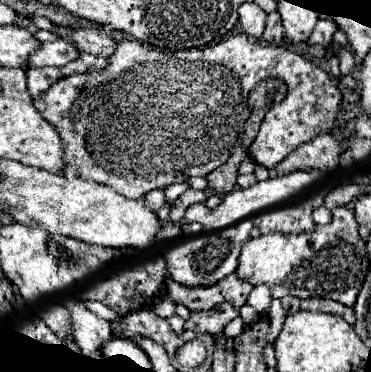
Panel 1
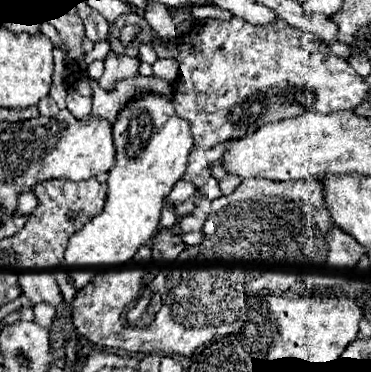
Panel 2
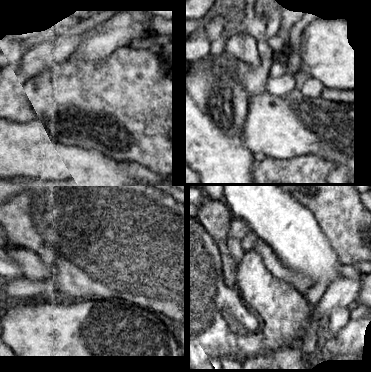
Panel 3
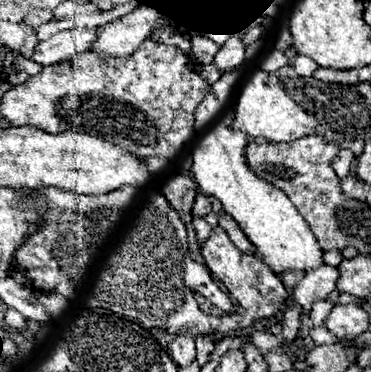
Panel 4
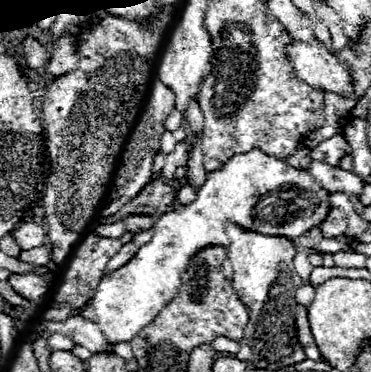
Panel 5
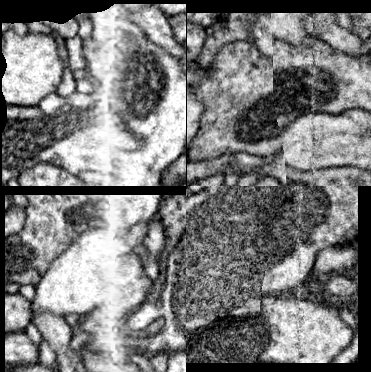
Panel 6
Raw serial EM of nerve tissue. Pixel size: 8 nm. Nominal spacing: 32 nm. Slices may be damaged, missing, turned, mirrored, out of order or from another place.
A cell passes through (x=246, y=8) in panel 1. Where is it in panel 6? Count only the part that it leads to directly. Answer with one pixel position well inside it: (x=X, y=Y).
(x=180, y=367)

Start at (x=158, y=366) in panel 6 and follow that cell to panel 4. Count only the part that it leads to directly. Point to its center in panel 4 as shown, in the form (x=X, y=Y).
(x=204, y=346)

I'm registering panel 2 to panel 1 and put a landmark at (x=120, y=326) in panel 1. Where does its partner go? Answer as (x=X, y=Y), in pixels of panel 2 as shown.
(x=195, y=6)

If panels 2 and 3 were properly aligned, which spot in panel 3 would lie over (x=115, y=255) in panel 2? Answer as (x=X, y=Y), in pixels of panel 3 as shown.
(x=268, y=228)

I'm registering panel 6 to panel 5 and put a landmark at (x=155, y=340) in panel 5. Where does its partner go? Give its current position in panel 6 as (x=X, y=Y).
(x=33, y=262)

